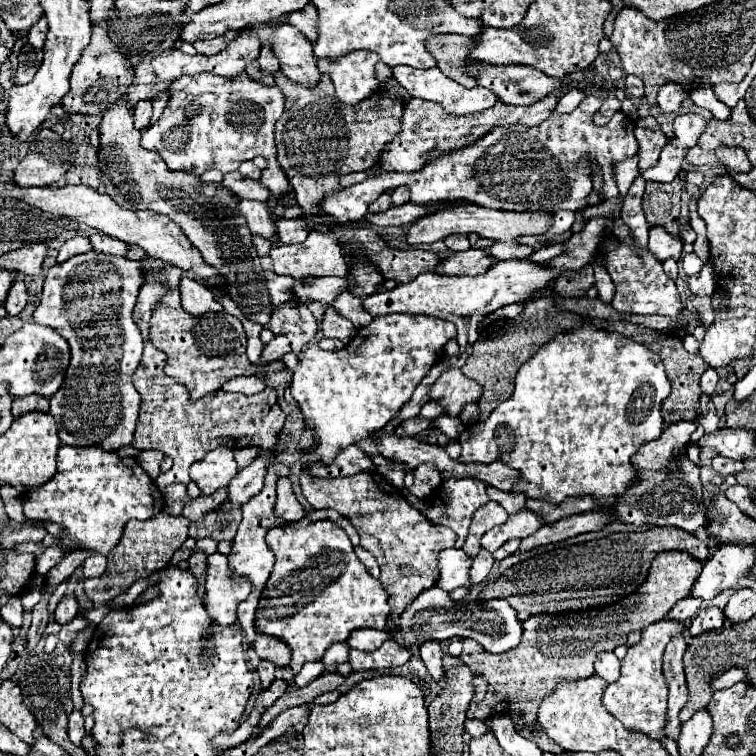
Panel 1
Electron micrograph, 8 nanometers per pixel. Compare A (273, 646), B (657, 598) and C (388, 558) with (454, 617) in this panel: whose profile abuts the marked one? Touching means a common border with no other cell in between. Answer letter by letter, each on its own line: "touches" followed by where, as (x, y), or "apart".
A: apart
B: touches (496, 653)
C: touches (415, 599)

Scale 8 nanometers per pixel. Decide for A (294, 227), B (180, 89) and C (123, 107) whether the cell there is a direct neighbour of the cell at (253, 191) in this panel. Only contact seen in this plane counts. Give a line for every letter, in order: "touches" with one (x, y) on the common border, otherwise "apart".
A: apart
B: touches (267, 189)
C: touches (231, 190)

